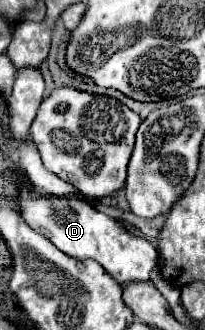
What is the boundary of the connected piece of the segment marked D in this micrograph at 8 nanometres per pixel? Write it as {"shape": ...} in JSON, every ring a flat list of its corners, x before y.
{"shape":[[23,185,19,207,25,223,29,223,33,231,47,237,59,251,69,257,97,261,119,283,147,281,151,269,159,261,159,255,149,241,127,233,119,221,107,217,105,213,97,211,91,203,81,201,79,197,39,195,31,187]]}

